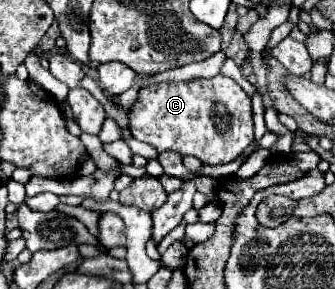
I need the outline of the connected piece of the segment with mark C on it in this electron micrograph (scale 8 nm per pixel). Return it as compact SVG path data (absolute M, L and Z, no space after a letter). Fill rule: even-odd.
M230 76L188 82L154 82L138 92L130 108L130 134L158 152L196 156L202 164L226 164L240 156L254 140L252 106L246 92Z

